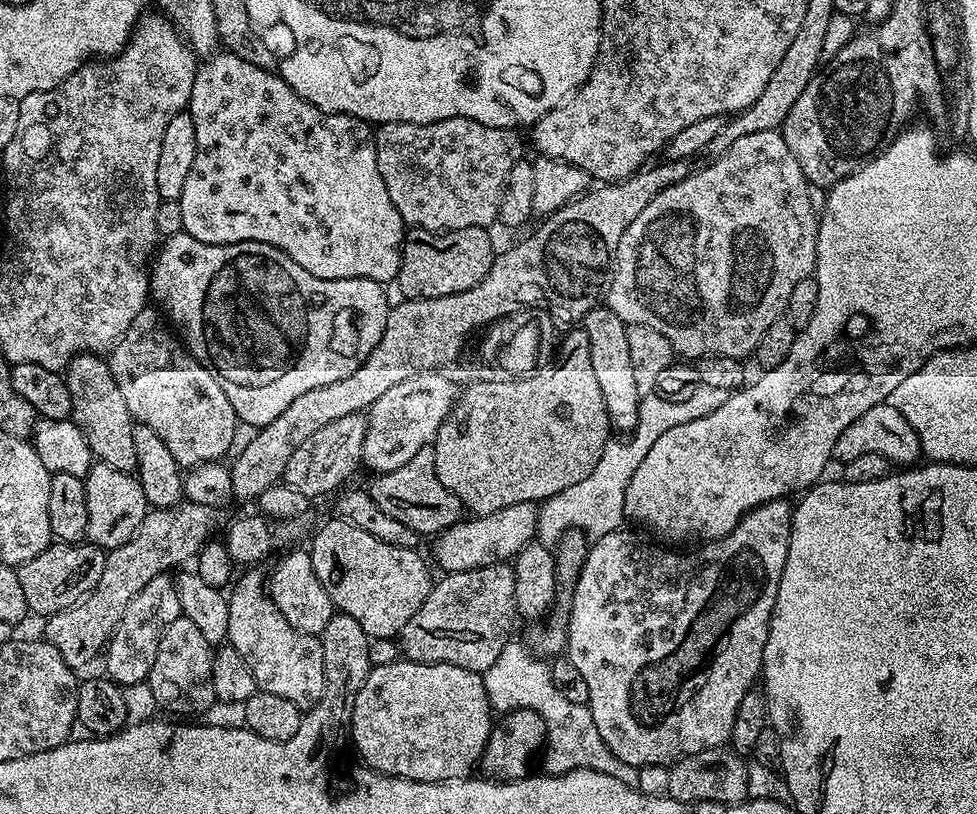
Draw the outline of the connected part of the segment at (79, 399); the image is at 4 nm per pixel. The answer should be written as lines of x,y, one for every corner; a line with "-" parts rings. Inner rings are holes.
81,352
68,363
66,379
72,407
70,419
76,423
78,430
82,430
82,434
86,434
93,457
99,463
114,466
114,470
132,472
136,467
134,421
130,410
126,410
122,390
118,390
118,382
114,382
107,359
100,354

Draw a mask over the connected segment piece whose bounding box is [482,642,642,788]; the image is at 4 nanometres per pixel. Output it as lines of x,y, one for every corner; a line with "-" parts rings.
507,643
494,664
482,675
493,713
503,714
521,708
534,710
543,718
548,734
542,749
542,764
544,760
543,771
547,775
589,768
610,774
631,788
641,787
641,769
630,766
630,762
622,762
608,749
606,742
602,742
602,734
598,734
598,726
594,726
588,705
570,702
563,696
562,690
554,686
551,663
533,652
527,643

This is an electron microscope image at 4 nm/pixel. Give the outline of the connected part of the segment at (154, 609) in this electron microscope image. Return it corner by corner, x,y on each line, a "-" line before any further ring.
168,574
150,578
150,582
146,582
146,586
142,586
134,598
130,598
118,626
107,640
102,656
104,668
108,671
105,672
107,679
121,686
143,685
154,666
154,658
158,658
162,634
166,634
170,622
174,622
181,614
175,579

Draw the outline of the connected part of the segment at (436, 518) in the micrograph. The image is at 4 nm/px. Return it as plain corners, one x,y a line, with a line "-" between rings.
432,444
422,446
410,462
398,466
398,470
381,472
375,477
372,485
367,485
368,491
378,502
384,513
390,518
410,526
410,530
419,532
421,537
432,538
454,526
459,520
465,519
466,509
464,504
442,482
438,482
438,470
434,470
434,450

